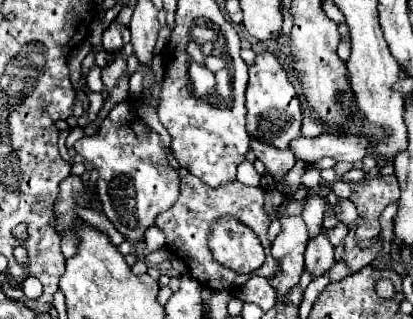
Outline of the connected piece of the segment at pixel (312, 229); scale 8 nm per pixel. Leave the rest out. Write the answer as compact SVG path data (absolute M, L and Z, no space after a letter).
M316 194L312 198L308 198L306 206L304 206L304 212L302 212L302 218L308 226L308 238L312 240L314 236L320 234L322 230L322 220L324 220L324 206L326 202Z

